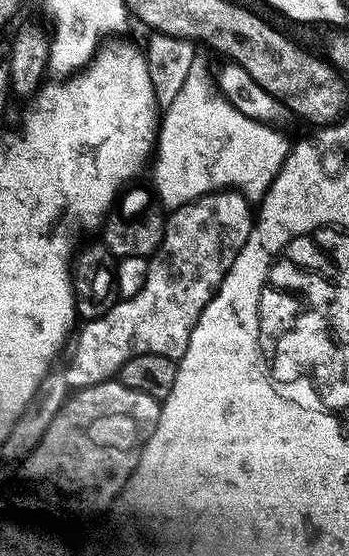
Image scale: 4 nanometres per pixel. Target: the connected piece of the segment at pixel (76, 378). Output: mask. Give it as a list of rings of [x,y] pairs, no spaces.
[[[214,191],[172,210],[165,223],[161,245],[149,257],[149,270],[143,287],[133,297],[121,297],[117,302],[114,300],[106,313],[99,314],[94,321],[89,321],[82,327],[81,334],[79,329],[69,369],[58,375],[58,383],[70,385],[70,390],[76,391],[94,385],[96,381],[110,380],[137,353],[159,353],[167,355],[172,361],[180,361],[187,351],[191,331],[195,323],[199,323],[199,315],[203,315],[203,307],[211,303],[227,271],[231,271],[231,263],[235,263],[239,251],[243,251],[247,235],[251,235],[255,213],[249,207],[251,205],[244,192]]]

